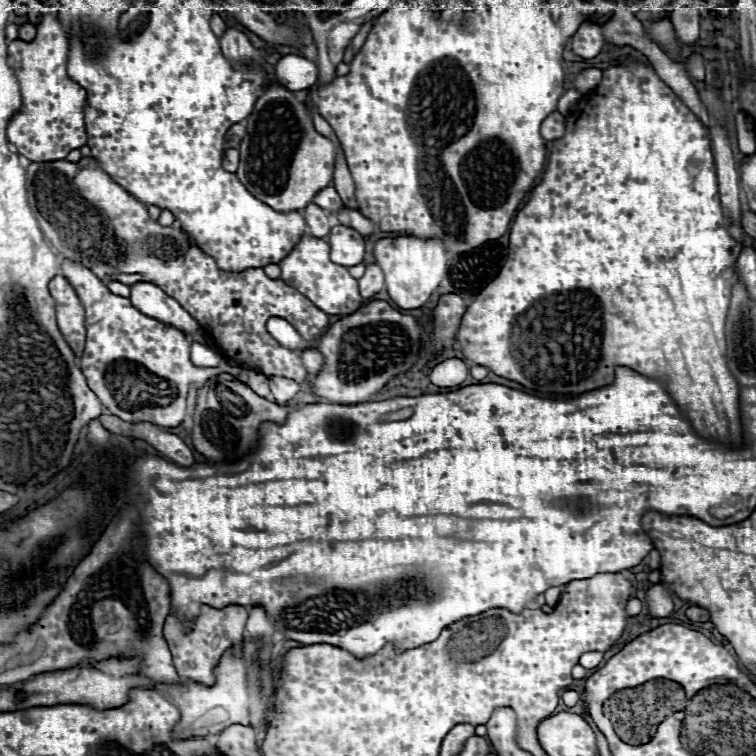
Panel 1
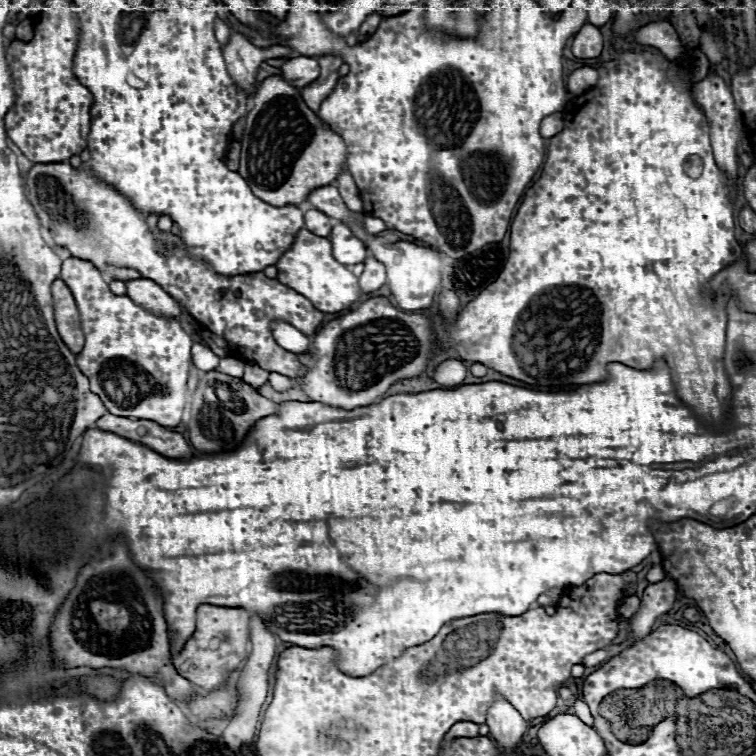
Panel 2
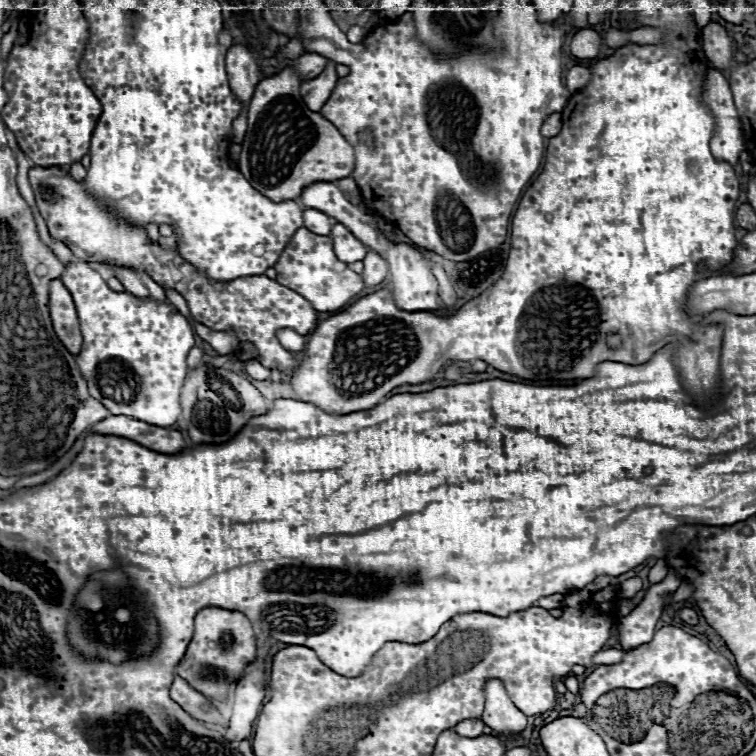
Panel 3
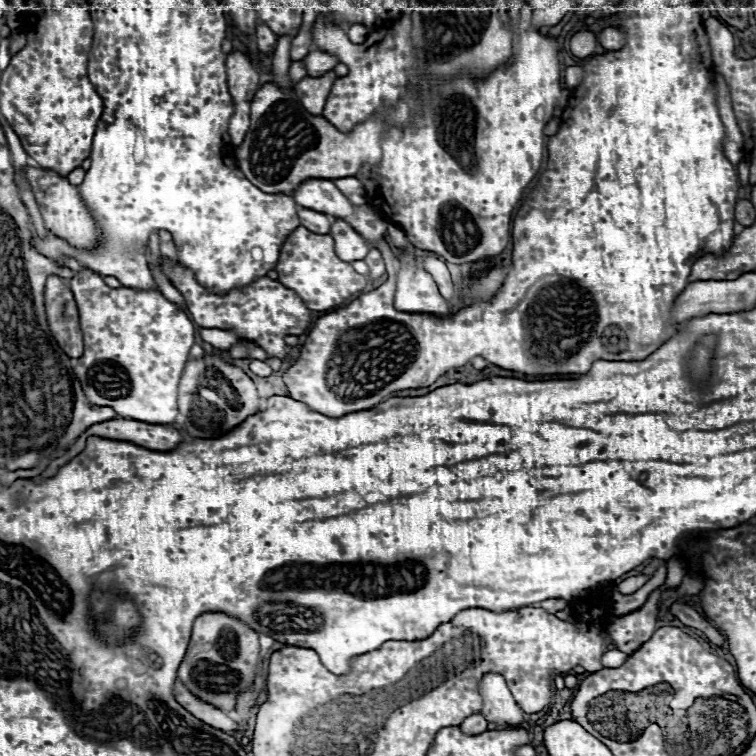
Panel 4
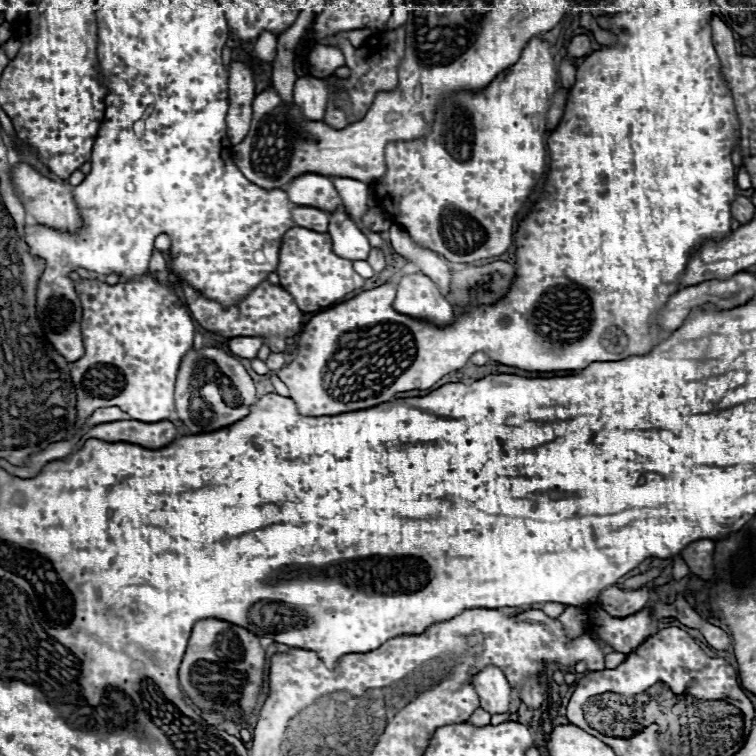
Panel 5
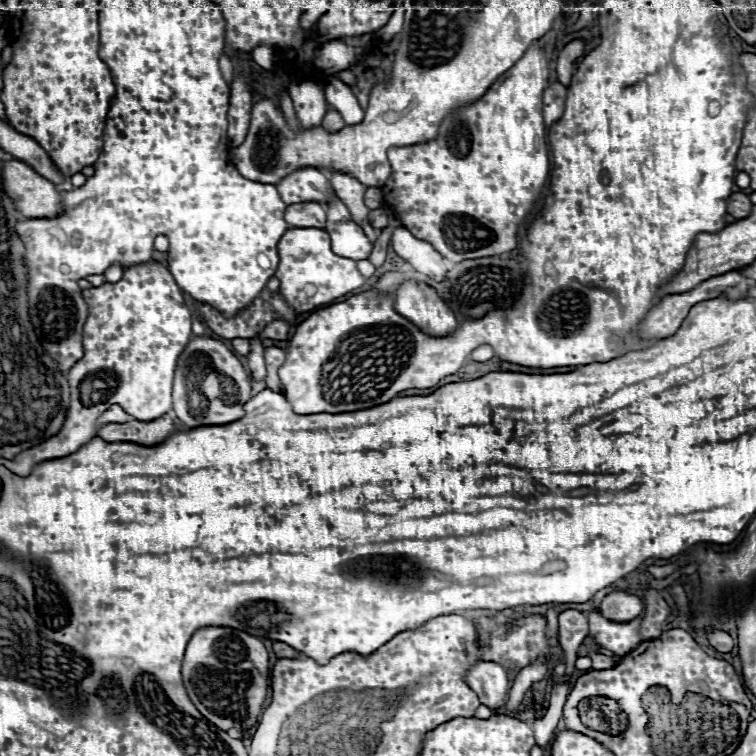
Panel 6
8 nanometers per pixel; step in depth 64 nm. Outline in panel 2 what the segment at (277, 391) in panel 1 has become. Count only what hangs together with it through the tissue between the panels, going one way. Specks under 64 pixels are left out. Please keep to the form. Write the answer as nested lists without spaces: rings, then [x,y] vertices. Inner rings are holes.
[[[272,372],[272,374],[270,374],[270,380],[268,380],[268,382],[270,382],[270,384],[272,384],[272,388],[274,388],[274,390],[278,390],[278,392],[284,392],[284,390],[292,388],[290,380],[288,380],[286,376],[276,374],[276,372]]]

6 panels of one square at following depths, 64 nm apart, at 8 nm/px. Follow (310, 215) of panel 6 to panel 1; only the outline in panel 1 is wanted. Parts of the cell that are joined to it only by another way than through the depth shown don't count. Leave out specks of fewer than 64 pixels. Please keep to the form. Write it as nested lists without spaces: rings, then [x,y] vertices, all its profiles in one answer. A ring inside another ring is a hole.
[[[316,204],[306,206],[306,210],[304,210],[304,220],[306,220],[306,224],[308,224],[308,232],[310,232],[312,236],[316,236],[316,238],[328,236],[330,228],[332,228],[332,226],[330,226],[330,224],[332,224],[330,216],[328,216],[322,208],[318,208]]]

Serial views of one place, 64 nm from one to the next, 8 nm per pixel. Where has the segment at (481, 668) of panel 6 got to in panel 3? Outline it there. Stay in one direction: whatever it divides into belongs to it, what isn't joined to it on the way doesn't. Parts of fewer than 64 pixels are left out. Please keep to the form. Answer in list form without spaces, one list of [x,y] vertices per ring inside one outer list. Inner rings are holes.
[[[496,678],[486,682],[486,708],[482,720],[494,730],[498,736],[514,738],[526,728],[526,716],[512,704],[510,696],[504,690],[504,684]]]

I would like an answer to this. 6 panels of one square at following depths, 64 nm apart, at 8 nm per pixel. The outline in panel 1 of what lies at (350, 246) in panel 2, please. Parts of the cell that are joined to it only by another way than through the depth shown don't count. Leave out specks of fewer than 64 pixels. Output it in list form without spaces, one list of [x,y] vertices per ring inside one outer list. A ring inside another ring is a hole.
[[[334,226],[330,232],[330,258],[340,266],[356,266],[364,260],[364,238],[348,228]]]

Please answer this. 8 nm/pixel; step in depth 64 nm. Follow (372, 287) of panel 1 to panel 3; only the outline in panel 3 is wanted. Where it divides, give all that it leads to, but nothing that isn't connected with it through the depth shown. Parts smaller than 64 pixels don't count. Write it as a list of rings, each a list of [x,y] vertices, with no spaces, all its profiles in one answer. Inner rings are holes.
[[[370,250],[362,262],[364,262],[362,278],[364,278],[366,286],[376,286],[376,284],[380,284],[386,278],[388,264],[386,264],[386,260],[382,256],[378,256],[376,252]]]

